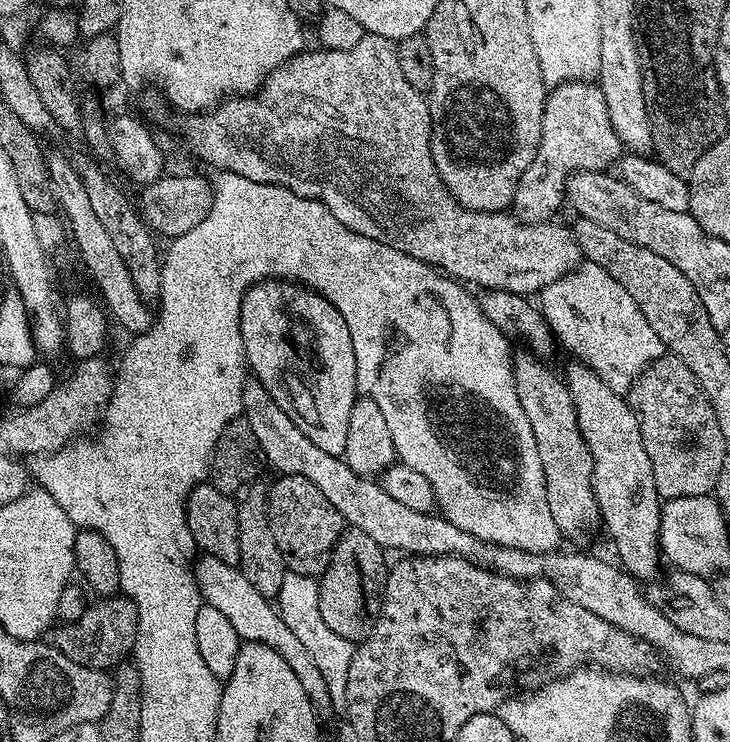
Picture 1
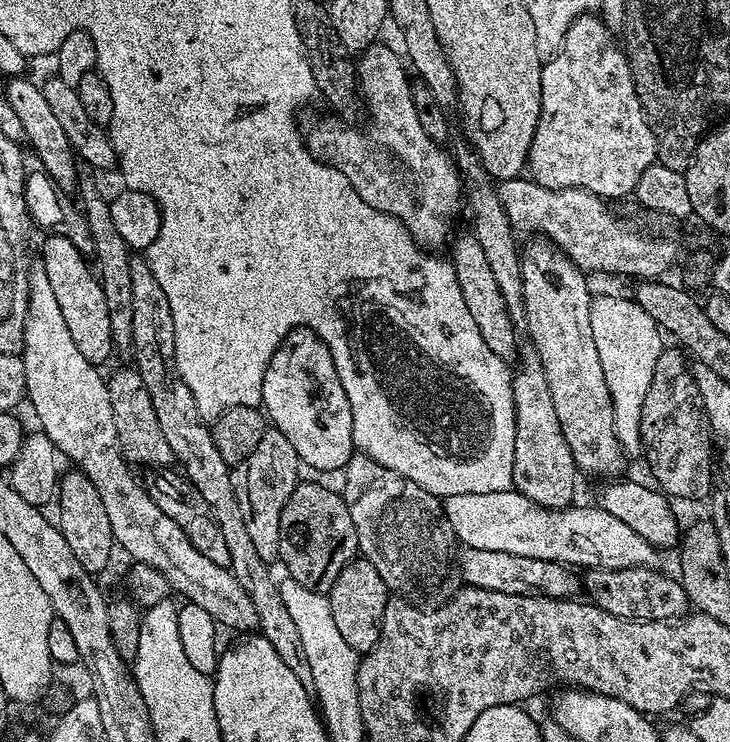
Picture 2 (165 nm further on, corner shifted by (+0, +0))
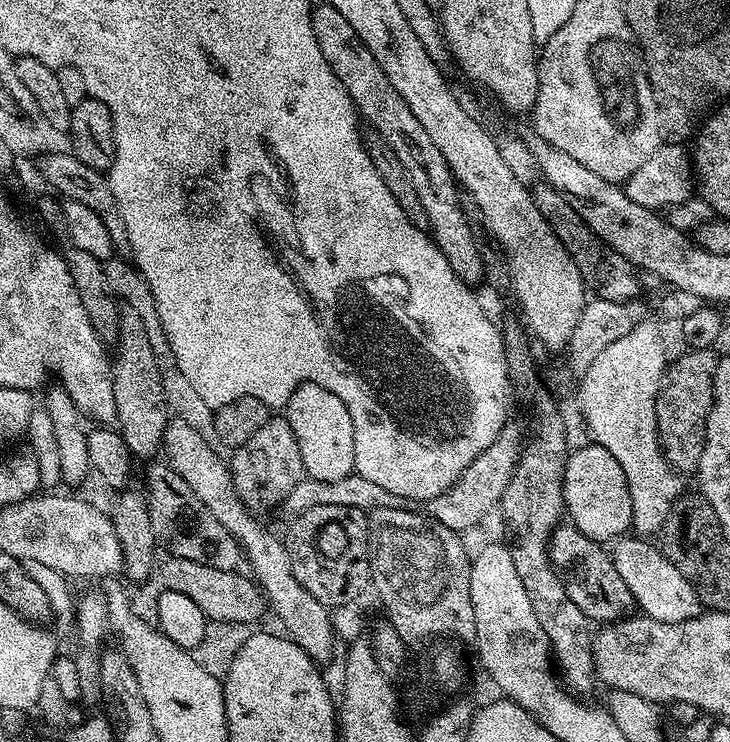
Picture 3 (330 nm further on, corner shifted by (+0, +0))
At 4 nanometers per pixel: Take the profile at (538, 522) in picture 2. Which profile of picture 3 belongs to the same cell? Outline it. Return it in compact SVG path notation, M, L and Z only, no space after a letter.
M620 538L615 541L610 555L622 582L630 590L635 607L641 613L650 614L658 622L686 622L690 618L699 616L702 611L700 596L686 578L682 578L680 571L665 558L663 551L656 548L644 538Z

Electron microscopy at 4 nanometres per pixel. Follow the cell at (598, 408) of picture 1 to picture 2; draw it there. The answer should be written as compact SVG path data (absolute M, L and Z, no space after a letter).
M536 238L532 245L527 249L523 249L520 257L520 265L522 266L522 290L524 291L524 324L528 328L528 337L532 345L536 348L538 358L542 362L542 366L546 370L546 386L550 386L550 398L554 398L554 411L558 414L558 426L562 426L562 434L566 434L566 446L570 446L570 454L574 454L574 462L577 469L581 473L584 472L588 476L608 476L604 478L616 478L621 475L620 472L624 468L624 460L626 461L626 453L624 447L618 442L618 438L614 434L614 406L610 398L610 390L606 386L606 374L602 374L602 362L598 362L598 346L594 346L594 326L590 318L590 310L592 309L592 301L594 292L588 289L589 277L581 272L579 268L574 266L574 262L568 255L557 248L551 240Z

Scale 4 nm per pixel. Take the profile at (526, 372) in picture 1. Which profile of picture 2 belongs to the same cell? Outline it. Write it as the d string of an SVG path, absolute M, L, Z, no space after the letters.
M466 232L454 240L451 241L453 244L450 263L456 270L458 286L462 286L462 298L466 298L466 307L470 314L474 314L474 322L478 322L478 334L482 334L482 342L486 342L486 346L490 346L490 350L498 354L498 358L506 362L515 361L518 356L518 328L506 310L502 290L498 290L498 281L490 271L490 262L486 262L486 253L482 251L482 246L478 246L478 238L474 234Z

